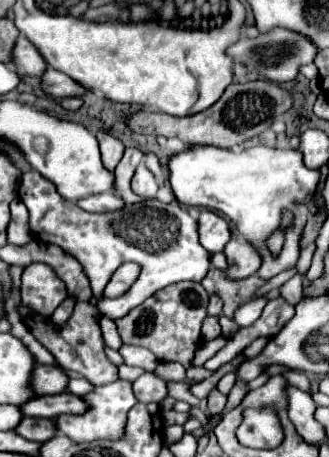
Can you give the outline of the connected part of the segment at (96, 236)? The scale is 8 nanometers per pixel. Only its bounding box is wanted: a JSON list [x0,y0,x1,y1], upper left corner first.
[18,171,210,319]

